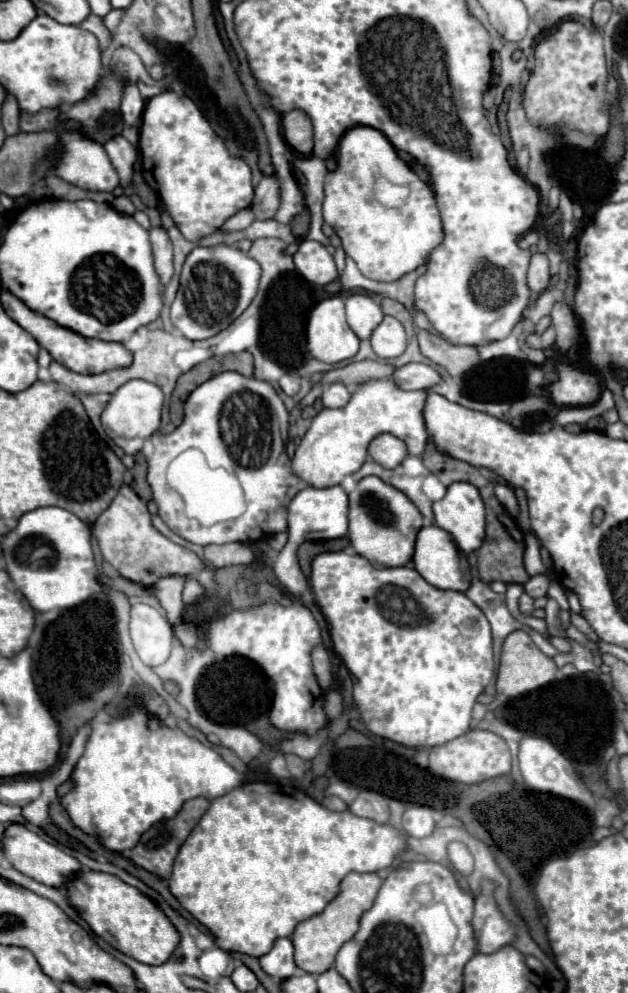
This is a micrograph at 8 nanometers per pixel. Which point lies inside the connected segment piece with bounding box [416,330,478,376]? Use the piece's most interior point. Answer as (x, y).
(456, 360)

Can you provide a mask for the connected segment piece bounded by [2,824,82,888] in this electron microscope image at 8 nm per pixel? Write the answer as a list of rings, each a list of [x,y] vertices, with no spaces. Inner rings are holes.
[[[10,824],[4,830],[4,836],[2,836],[2,852],[4,852],[4,858],[18,872],[22,872],[22,874],[34,878],[36,882],[46,884],[46,886],[54,886],[54,888],[62,888],[68,878],[72,878],[78,870],[82,870],[82,864],[74,856],[64,854],[58,846],[42,840],[38,834],[30,832],[26,826],[20,826],[20,824]]]

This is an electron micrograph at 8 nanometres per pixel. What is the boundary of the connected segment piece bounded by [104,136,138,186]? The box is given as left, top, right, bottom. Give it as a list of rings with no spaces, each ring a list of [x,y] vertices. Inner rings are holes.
[[[114,136],[104,144],[104,150],[108,152],[108,158],[120,176],[120,186],[128,186],[132,180],[132,166],[138,154],[136,148],[126,138]]]

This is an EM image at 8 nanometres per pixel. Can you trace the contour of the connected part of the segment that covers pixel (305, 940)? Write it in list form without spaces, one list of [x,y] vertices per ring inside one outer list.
[[[352,872],[340,882],[340,894],[326,906],[322,914],[312,916],[300,922],[300,926],[296,926],[292,934],[292,942],[294,942],[294,960],[300,970],[308,974],[322,974],[332,968],[336,952],[344,942],[348,942],[356,934],[362,914],[372,908],[372,902],[380,890],[380,884],[382,880],[378,878],[378,874]]]

